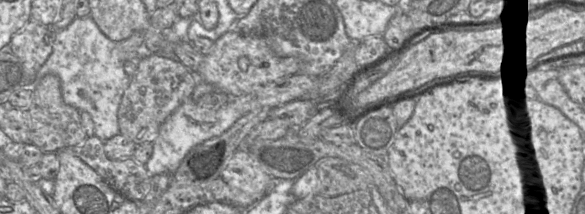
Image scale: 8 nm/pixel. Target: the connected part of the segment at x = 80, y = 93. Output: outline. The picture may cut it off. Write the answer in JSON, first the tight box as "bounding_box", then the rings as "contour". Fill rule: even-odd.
{"bounding_box":[36,17,152,141],"contour":[[[76,17],[68,27],[55,32],[52,52],[36,73],[37,81],[47,74],[59,78],[63,101],[91,116],[95,124],[94,135],[102,141],[120,134],[117,113],[131,79],[124,70],[125,62],[141,60],[152,54],[147,48],[121,53],[116,44],[99,29],[91,17]]]}

